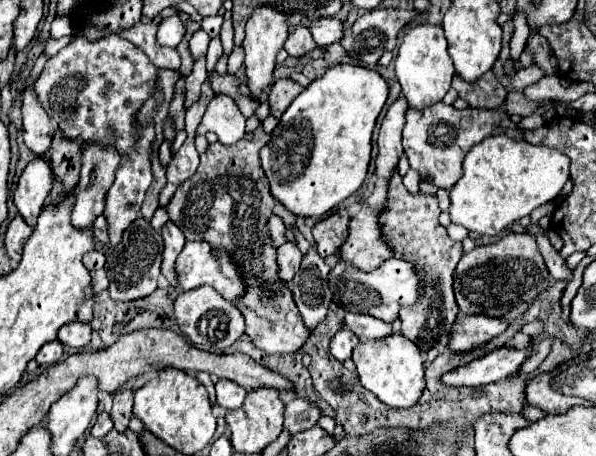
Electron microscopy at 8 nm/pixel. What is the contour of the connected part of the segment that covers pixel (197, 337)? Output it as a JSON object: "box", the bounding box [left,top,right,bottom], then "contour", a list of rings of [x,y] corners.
{"box":[174,284,244,354],"contour":[[[206,284],[188,292],[180,292],[174,302],[174,314],[184,336],[196,348],[206,352],[222,354],[244,334],[244,318],[240,310],[230,300],[224,300],[224,296],[220,296],[212,286],[206,286]]]}

